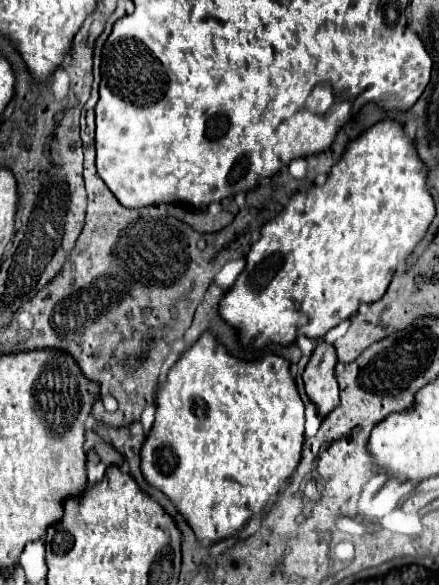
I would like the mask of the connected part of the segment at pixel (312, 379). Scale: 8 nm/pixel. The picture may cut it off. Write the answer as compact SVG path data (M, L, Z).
M324 338L318 340L318 346L312 352L310 362L304 370L304 386L308 398L316 404L320 416L326 416L340 402L334 366L336 366L334 346L328 344Z

